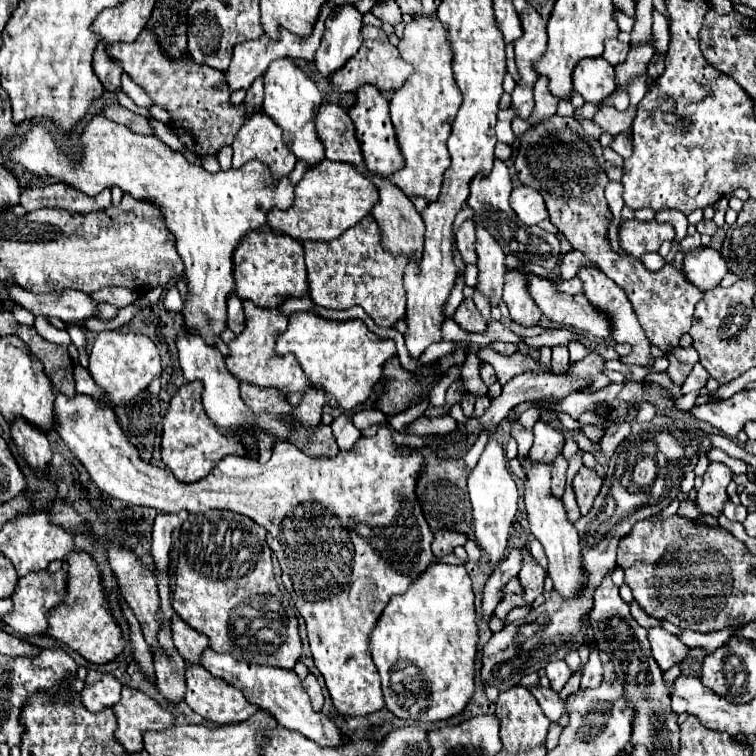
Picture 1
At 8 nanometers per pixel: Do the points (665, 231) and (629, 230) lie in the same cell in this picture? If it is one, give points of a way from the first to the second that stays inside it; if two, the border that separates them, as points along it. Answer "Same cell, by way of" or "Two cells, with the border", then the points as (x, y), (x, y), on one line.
Same cell, by way of (654, 230)

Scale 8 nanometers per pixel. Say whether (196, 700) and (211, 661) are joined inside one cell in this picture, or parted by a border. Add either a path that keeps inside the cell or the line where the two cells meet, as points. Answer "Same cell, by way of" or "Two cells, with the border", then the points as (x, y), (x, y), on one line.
Two cells, with the border (199, 664), (208, 673), (211, 673), (212, 677), (220, 678), (220, 681), (225, 681), (228, 685), (234, 686), (242, 693)

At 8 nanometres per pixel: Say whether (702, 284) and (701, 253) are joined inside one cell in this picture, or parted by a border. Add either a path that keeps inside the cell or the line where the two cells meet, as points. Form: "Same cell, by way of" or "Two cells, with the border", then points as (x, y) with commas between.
Same cell, by way of (699, 269)

